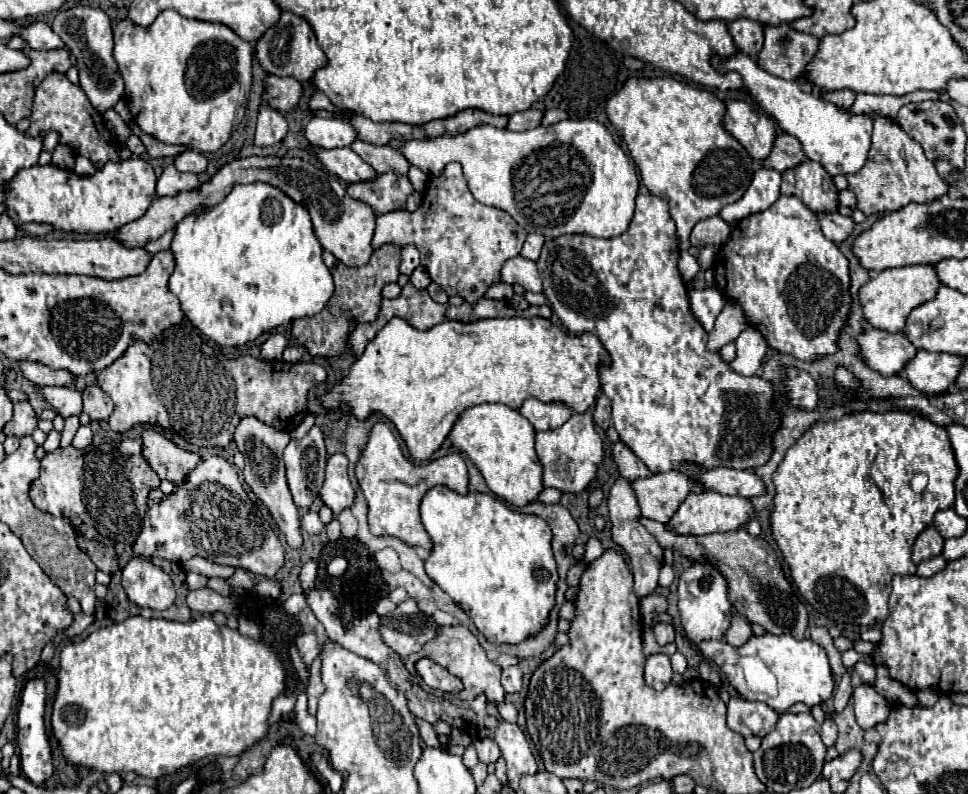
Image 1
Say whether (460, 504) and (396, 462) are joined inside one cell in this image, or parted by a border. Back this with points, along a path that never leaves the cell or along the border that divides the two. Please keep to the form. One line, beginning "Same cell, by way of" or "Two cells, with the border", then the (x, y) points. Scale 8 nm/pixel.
Two cells, with the border (424, 528), (419, 506), (424, 495), (432, 487), (445, 485), (456, 491), (456, 493), (461, 494), (468, 494), (469, 490)

